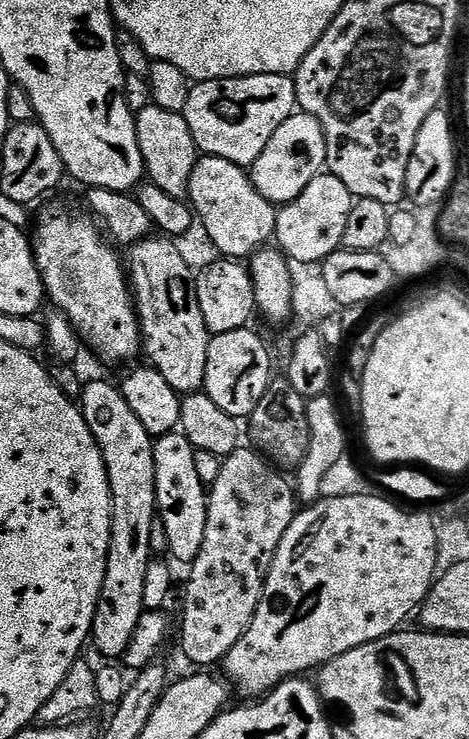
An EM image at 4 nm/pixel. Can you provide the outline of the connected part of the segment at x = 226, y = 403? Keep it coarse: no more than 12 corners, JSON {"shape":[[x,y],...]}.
{"shape":[[251,327],[209,339],[203,392],[238,421],[274,379]]}

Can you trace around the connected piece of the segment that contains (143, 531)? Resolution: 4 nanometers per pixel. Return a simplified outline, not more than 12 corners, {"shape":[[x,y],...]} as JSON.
{"shape":[[115,383],[80,413],[106,464],[112,533],[90,644],[120,658],[146,610],[154,438]]}

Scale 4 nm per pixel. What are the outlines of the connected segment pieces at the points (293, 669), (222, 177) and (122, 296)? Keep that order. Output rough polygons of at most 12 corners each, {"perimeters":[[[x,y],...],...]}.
{"perimeters":[[[324,498],[222,661],[259,698],[389,636],[438,575],[428,520]],[[201,155],[187,199],[221,257],[275,237],[277,205],[226,158]],[[56,204],[32,253],[51,307],[120,364],[141,355],[125,265]]]}

